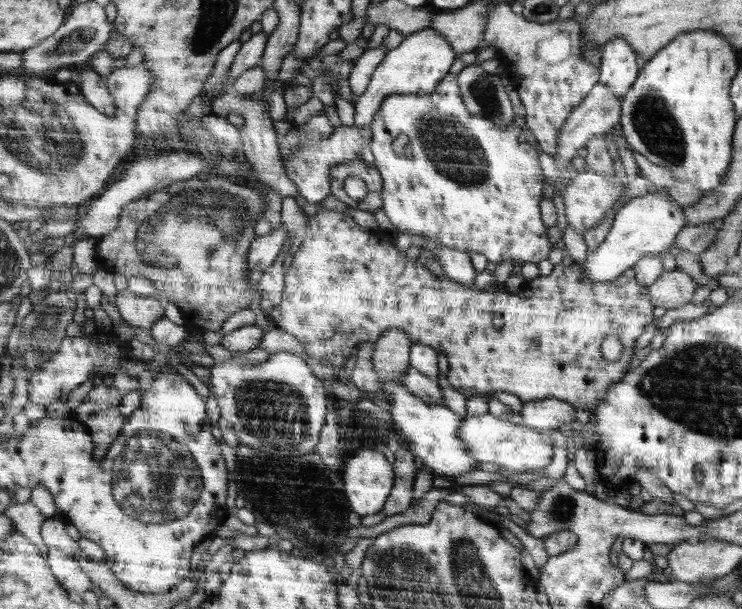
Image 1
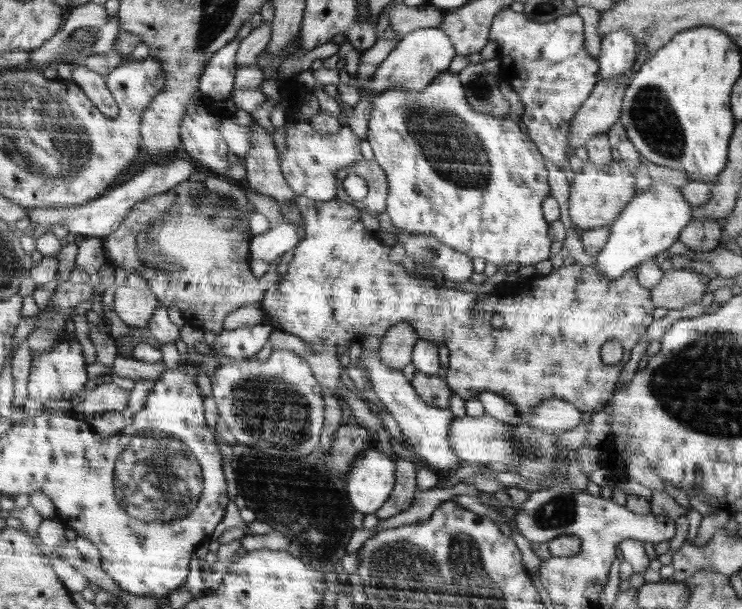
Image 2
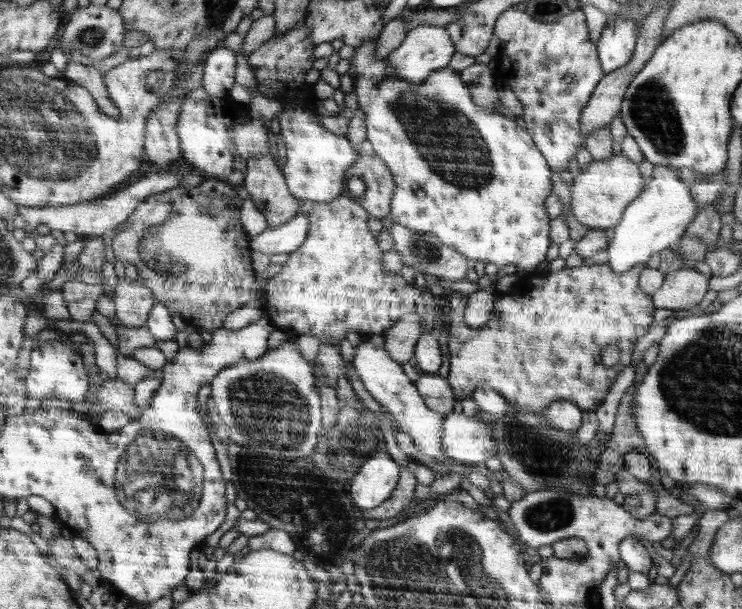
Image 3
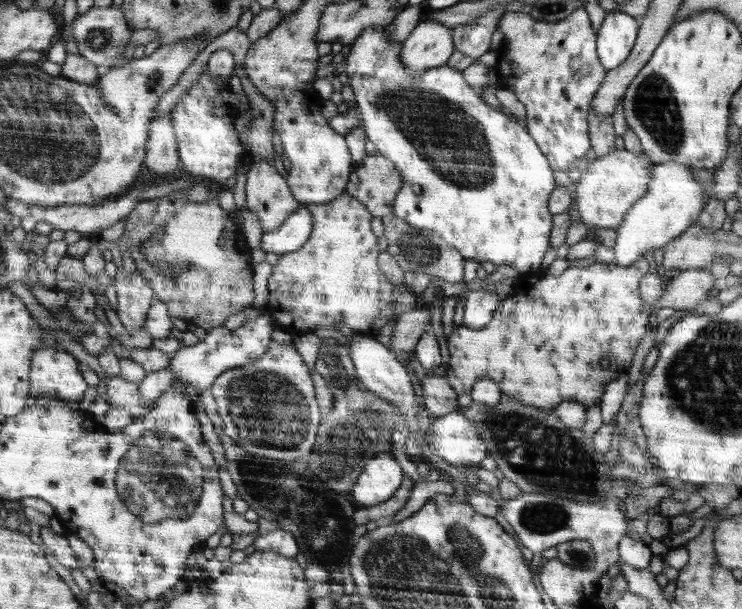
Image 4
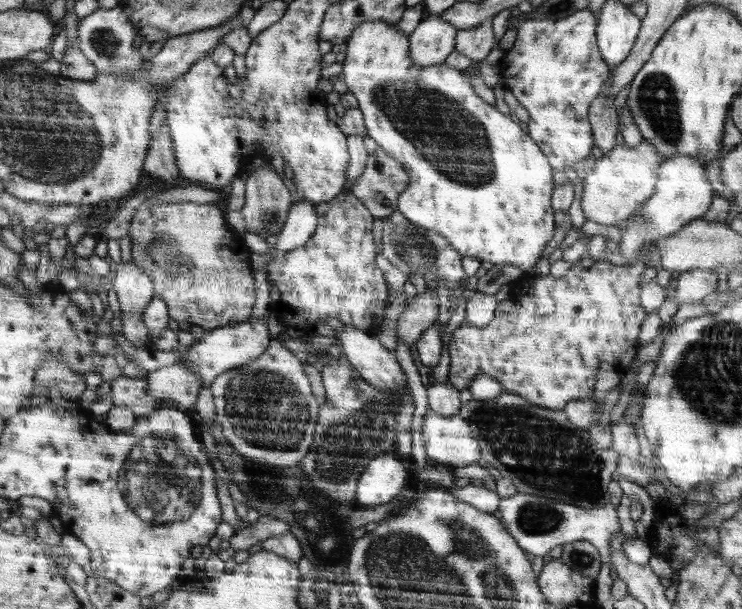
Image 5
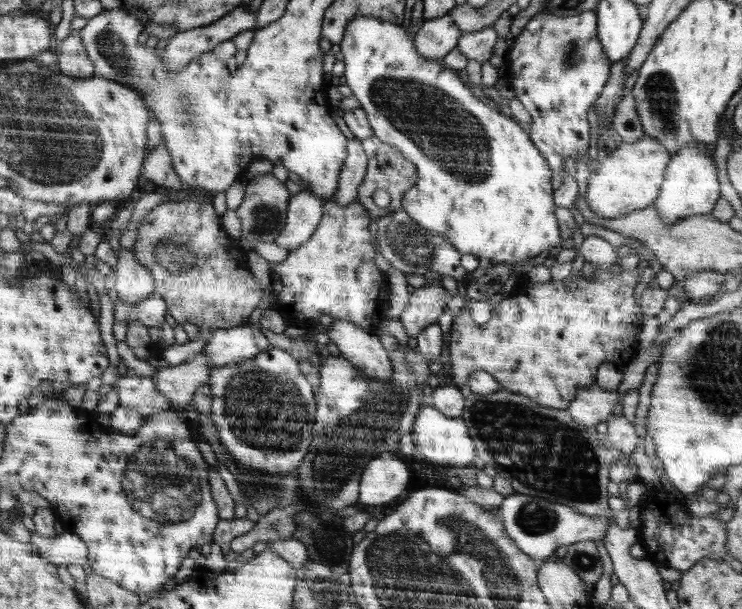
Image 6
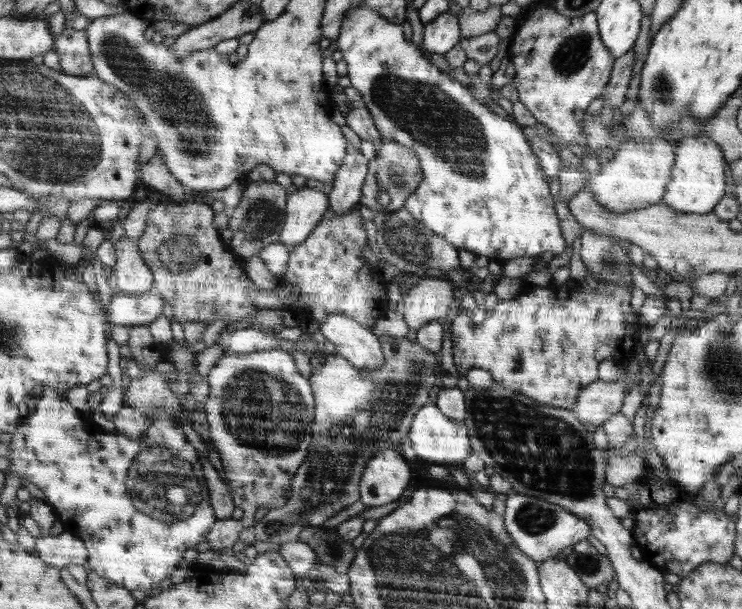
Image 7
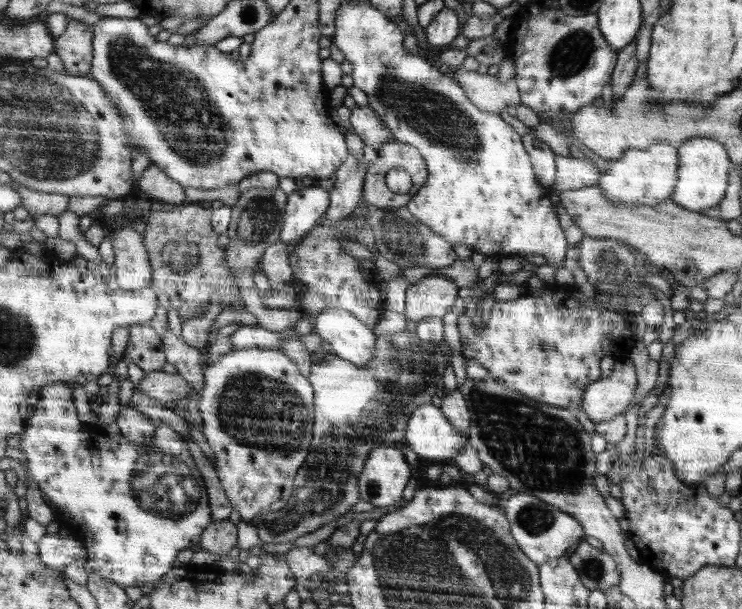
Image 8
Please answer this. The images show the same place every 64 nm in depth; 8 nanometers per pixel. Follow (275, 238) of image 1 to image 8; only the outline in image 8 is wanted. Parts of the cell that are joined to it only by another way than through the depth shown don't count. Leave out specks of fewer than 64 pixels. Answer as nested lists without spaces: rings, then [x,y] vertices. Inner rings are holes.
[[[318,186],[294,191],[287,196],[286,220],[280,241],[296,243],[307,237],[330,209],[330,193]]]

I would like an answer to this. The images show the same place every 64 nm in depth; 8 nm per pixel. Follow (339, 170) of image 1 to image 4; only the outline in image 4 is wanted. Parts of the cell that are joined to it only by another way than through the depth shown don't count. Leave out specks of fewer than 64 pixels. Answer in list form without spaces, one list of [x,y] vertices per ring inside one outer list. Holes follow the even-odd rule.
[[[380,152],[367,155],[359,163],[359,166],[352,169],[350,175],[350,185],[347,191],[354,198],[358,199],[364,207],[371,211],[372,215],[380,218],[388,218],[393,215],[395,198],[399,195],[399,191],[403,187],[402,175],[395,170],[394,163],[388,158],[384,158]]]

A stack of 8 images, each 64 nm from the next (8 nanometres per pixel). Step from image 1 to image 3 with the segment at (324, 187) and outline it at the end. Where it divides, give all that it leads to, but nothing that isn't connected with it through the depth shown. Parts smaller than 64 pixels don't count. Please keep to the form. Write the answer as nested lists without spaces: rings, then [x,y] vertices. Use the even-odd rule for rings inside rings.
[[[305,17],[294,26],[290,32],[276,38],[272,36],[270,40],[262,43],[258,50],[254,50],[247,58],[247,62],[252,69],[256,84],[262,84],[269,87],[276,94],[276,98],[282,101],[282,111],[277,116],[281,127],[282,141],[286,146],[286,163],[283,165],[283,174],[286,178],[286,184],[291,190],[291,194],[298,200],[310,200],[312,202],[330,202],[345,193],[346,187],[346,171],[359,161],[360,154],[356,151],[356,147],[352,145],[348,134],[333,134],[324,128],[324,117],[317,113],[319,98],[314,92],[314,85],[308,83],[308,74],[312,74],[312,66],[316,62],[316,58],[312,58],[315,52],[315,44],[312,43],[311,26]],[[289,86],[298,86],[298,94],[294,97],[288,97],[287,88]]]

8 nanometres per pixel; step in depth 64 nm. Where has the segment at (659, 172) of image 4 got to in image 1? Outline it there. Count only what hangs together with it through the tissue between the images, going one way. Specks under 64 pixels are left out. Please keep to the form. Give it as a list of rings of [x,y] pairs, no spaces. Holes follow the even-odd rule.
[[[641,195],[629,201],[614,217],[612,227],[605,237],[603,244],[592,252],[586,259],[576,263],[584,270],[584,278],[590,282],[610,282],[623,276],[640,258],[656,253],[664,253],[673,246],[676,236],[687,224],[682,207],[676,207],[671,199],[658,195]]]

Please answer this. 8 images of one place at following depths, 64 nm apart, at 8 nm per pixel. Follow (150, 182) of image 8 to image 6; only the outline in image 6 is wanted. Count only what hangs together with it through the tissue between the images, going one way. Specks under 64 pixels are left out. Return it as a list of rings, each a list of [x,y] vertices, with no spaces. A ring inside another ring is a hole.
[[[164,141],[150,151],[147,161],[144,162],[143,174],[148,181],[164,186],[172,193],[182,188],[182,182],[173,167],[171,151],[167,149],[167,143]]]

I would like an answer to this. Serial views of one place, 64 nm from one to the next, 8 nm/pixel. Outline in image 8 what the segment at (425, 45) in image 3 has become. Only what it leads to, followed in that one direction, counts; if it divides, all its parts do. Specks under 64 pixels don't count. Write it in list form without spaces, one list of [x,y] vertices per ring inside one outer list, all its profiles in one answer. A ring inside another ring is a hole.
[[[444,7],[424,30],[430,48],[446,50],[460,34],[460,22],[454,10]]]

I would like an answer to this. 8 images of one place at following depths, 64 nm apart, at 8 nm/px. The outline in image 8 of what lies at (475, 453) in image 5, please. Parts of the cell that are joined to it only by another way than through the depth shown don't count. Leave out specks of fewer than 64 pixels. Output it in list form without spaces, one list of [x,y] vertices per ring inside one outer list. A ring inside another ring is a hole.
[[[428,403],[420,405],[407,422],[406,445],[416,452],[420,460],[454,459],[462,455],[468,436],[456,430],[438,407]]]

